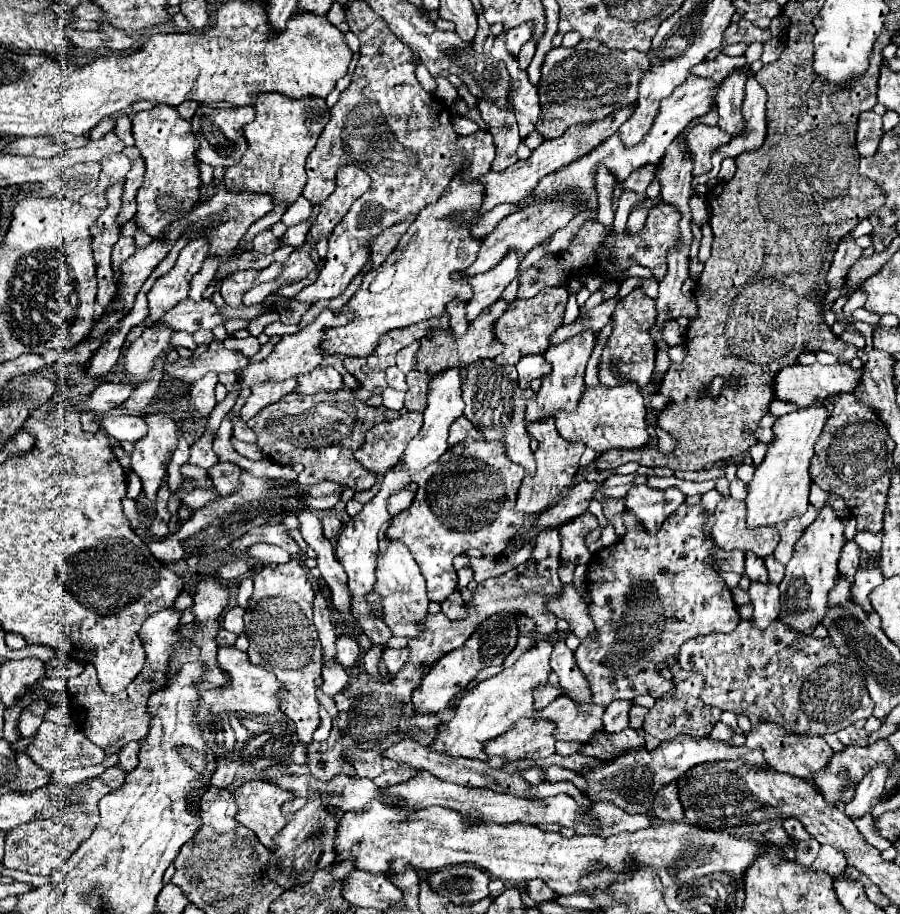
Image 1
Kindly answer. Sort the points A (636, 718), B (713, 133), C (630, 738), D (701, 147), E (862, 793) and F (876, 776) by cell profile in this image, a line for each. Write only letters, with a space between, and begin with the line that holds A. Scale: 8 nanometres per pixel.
A
B D
C
E F

